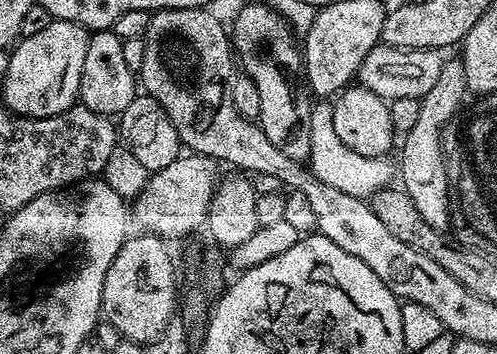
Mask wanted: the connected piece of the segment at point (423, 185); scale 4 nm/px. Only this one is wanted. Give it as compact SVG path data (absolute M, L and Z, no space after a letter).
M444 60L441 67L441 79L433 83L433 91L421 98L420 113L413 131L402 134L403 162L397 165L397 177L401 187L413 199L413 207L417 207L421 219L429 223L429 227L446 230L451 221L451 205L453 209L453 193L447 190L447 161L443 158L443 125L451 121L451 116L459 109L459 100L468 92L462 60Z

